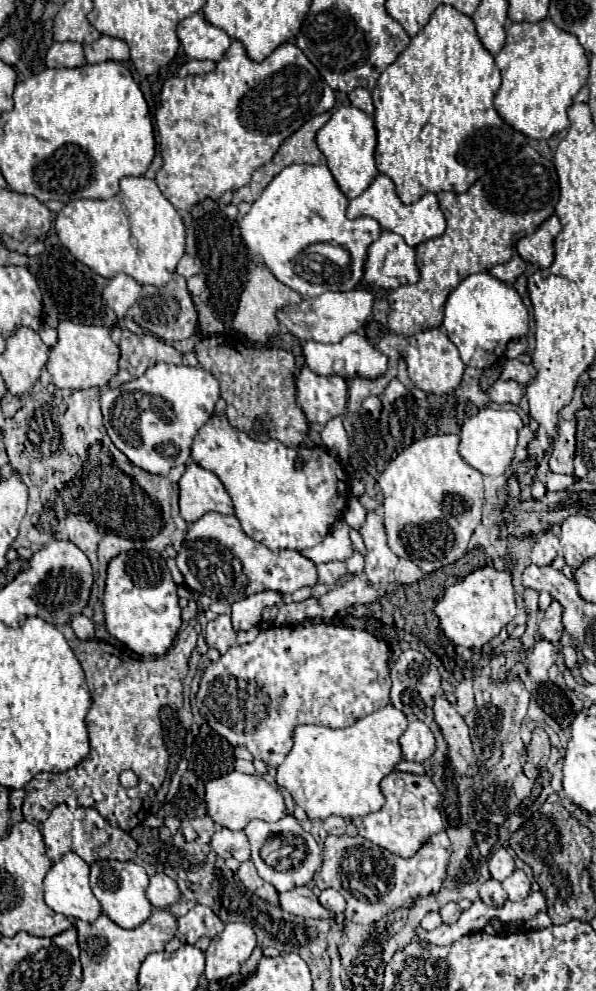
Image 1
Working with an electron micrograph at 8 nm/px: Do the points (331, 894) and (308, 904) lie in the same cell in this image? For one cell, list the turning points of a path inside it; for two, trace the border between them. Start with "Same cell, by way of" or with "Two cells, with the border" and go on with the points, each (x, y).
Two cells, with the border (318, 898), (319, 902), (326, 909), (329, 909), (333, 914), (343, 914)

